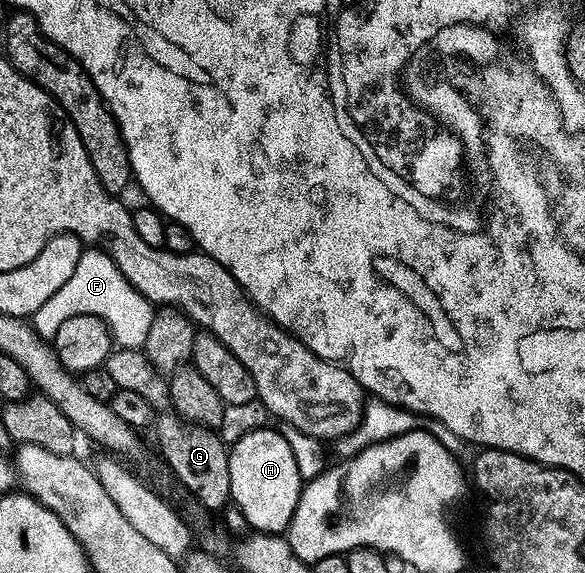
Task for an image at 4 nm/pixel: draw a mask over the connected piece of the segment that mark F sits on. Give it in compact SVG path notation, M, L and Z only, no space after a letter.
M88 248L81 253L74 276L70 276L70 280L66 280L66 284L62 284L62 288L58 288L58 292L54 292L54 296L50 296L50 300L46 300L46 304L42 304L42 308L31 315L30 325L41 338L52 340L65 320L79 314L98 316L104 321L117 347L140 348L150 332L154 306L128 283L118 264L114 264L114 260L103 249Z

